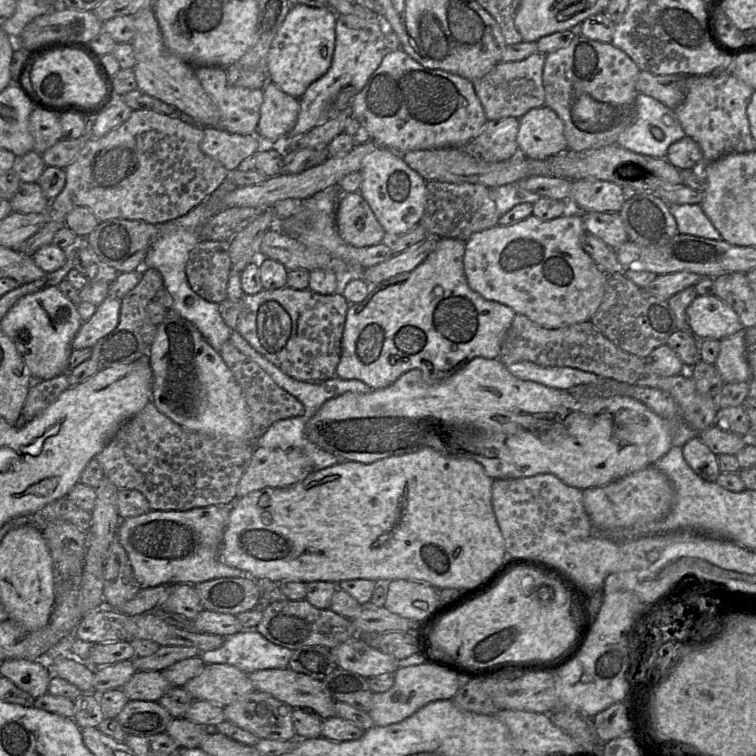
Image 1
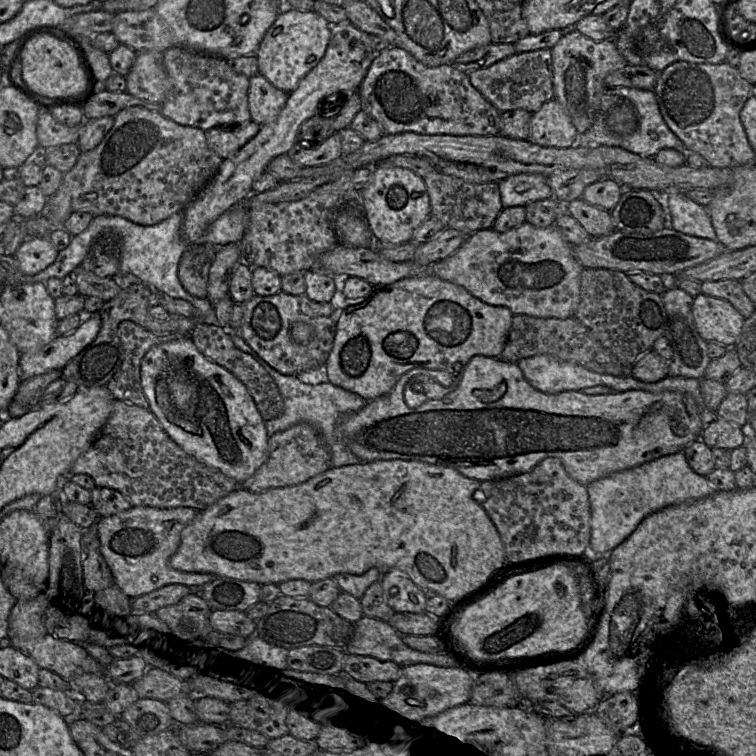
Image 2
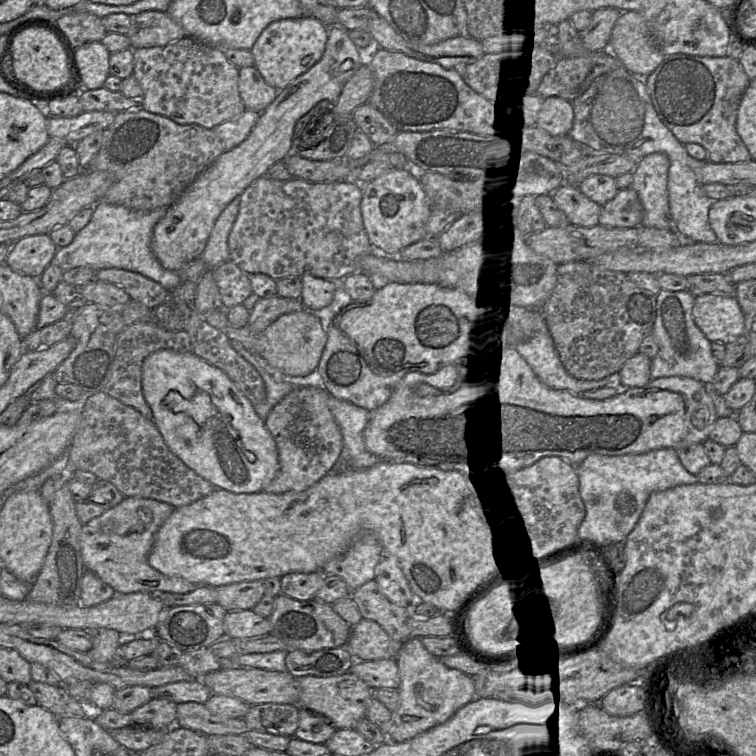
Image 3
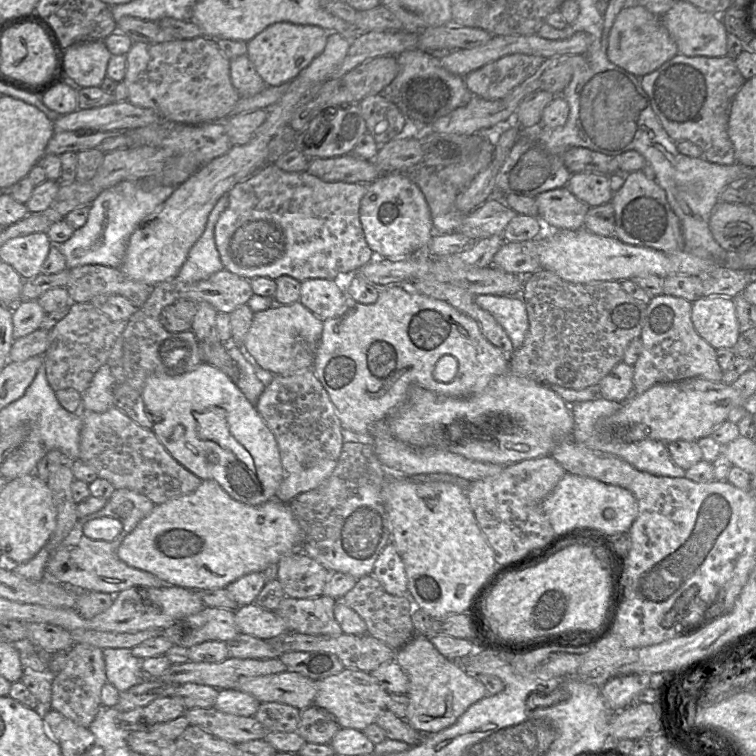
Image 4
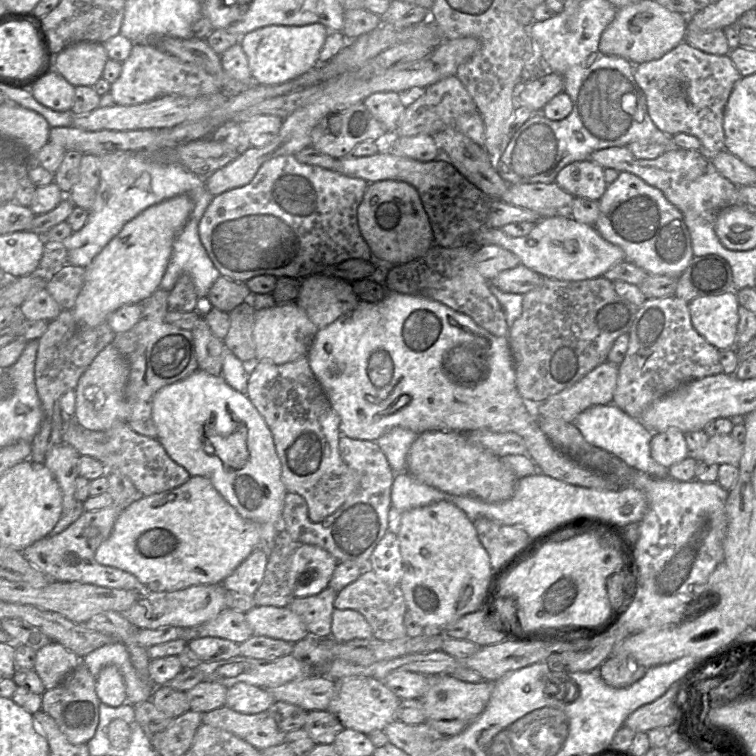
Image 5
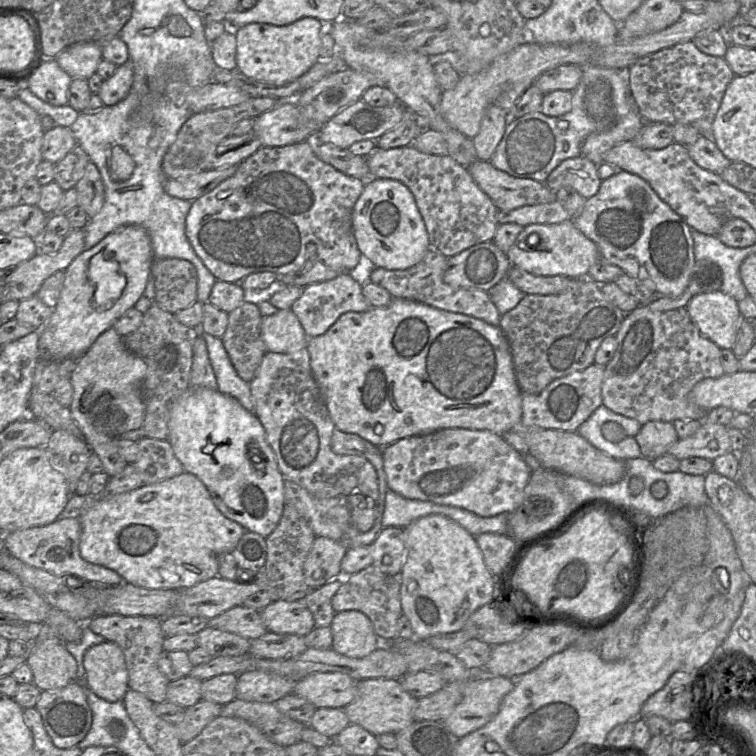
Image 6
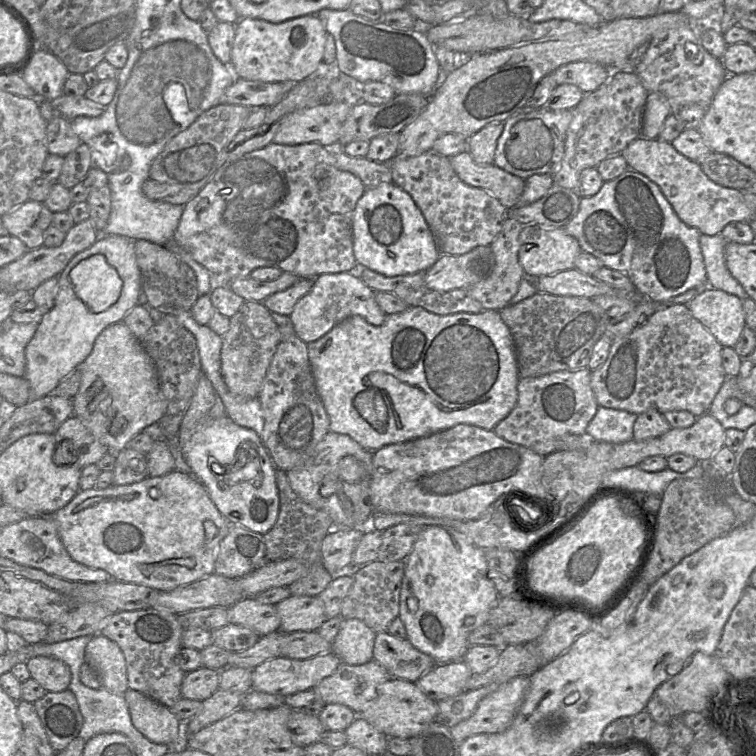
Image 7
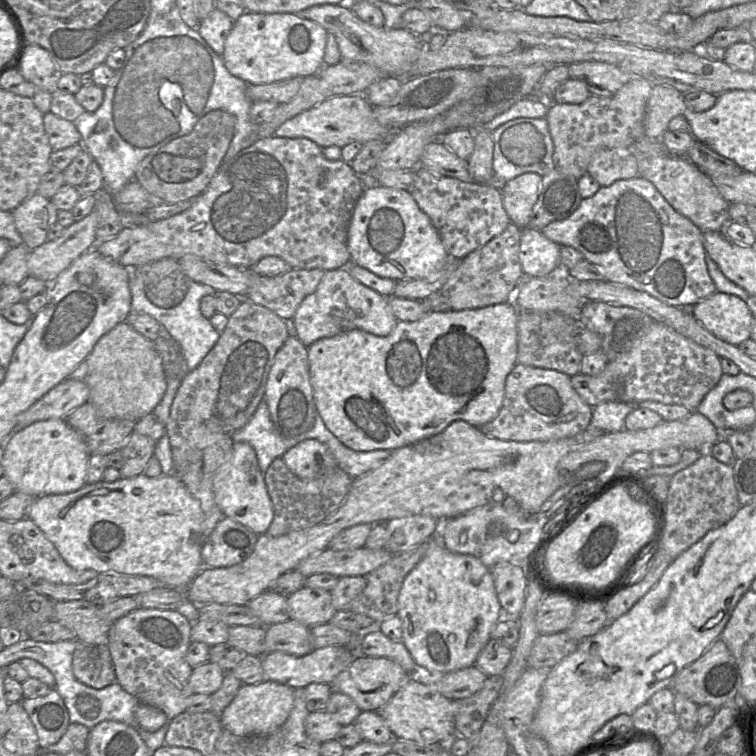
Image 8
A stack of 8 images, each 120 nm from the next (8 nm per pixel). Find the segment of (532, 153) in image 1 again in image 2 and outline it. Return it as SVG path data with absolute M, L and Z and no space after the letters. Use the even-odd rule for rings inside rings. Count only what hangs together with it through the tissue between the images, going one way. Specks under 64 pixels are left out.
M553 98L531 116L528 140L544 147L569 148L576 144L578 133L571 118Z

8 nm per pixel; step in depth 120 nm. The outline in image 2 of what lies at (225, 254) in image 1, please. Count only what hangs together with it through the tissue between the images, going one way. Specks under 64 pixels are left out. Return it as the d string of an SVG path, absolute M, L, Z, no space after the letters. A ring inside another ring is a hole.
M210 244L189 245L180 259L179 280L186 291L200 299L208 296L209 270L217 249Z

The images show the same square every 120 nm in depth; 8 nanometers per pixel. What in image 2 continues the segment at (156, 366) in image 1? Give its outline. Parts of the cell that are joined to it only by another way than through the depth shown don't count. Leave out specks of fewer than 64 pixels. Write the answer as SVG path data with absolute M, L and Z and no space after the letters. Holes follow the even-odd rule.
M190 337L154 345L141 363L141 385L155 415L169 437L187 454L242 484L268 457L265 421L246 386L224 367L209 360Z

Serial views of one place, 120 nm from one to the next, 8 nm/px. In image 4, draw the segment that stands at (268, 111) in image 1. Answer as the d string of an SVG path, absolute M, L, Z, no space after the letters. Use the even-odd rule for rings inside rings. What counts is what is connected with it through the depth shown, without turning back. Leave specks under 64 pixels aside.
M247 55L237 56L229 60L231 82L240 97L254 96L267 86Z

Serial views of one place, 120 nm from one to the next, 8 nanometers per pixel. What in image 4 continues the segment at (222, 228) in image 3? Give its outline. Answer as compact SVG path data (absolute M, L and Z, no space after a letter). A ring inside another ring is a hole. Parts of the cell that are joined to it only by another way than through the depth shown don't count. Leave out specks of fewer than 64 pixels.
M223 195L209 214L205 230L189 251L188 257L178 272L178 280L196 282L207 279L224 269L215 243L215 225L229 204L228 195Z

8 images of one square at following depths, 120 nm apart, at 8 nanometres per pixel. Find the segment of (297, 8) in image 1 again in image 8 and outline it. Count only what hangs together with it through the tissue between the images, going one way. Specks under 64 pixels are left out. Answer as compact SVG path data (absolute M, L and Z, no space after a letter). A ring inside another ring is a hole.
M245 11L224 44L222 59L227 70L248 85L271 84L293 77L306 78L323 66L328 32L318 23L294 13Z

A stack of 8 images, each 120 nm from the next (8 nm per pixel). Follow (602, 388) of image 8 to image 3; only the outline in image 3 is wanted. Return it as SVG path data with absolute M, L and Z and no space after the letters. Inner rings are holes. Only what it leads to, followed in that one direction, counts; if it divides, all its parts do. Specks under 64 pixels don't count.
M661 290L656 297L656 319L651 332L659 347L657 355L651 359L651 380L664 377L687 377L703 384L713 384L720 363L712 355L711 342L696 326L692 309L695 297L685 291Z

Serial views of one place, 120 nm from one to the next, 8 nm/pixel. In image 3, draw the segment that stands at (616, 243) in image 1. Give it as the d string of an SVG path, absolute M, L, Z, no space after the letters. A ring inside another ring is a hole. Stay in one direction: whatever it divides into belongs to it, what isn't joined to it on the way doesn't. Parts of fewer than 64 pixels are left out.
M563 184L551 195L550 199L563 212L567 224L583 228L599 224L602 206L585 197L577 186Z

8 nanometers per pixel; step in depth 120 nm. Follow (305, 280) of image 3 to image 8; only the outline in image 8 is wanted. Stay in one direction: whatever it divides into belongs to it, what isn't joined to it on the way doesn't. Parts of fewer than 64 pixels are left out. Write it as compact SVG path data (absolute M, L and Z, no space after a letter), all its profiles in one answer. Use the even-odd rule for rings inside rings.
M345 269L326 271L317 289L302 301L292 320L297 331L296 337L307 348L319 339L351 330L388 336L398 322L391 312L388 297L361 284Z

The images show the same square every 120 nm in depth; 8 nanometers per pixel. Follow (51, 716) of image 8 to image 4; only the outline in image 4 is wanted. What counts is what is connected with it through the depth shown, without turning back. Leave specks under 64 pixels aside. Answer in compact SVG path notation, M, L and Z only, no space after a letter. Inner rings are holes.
M74 644L68 650L65 667L51 676L52 698L49 708L74 723L89 728L101 706L101 690L108 682L103 649L86 644Z

